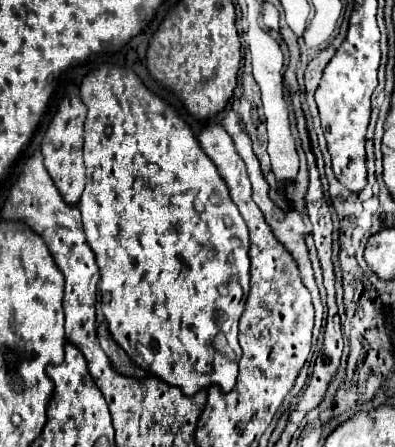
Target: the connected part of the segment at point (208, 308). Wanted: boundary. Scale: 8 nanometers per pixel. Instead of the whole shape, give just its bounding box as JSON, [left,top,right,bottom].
[79,64,249,394]

